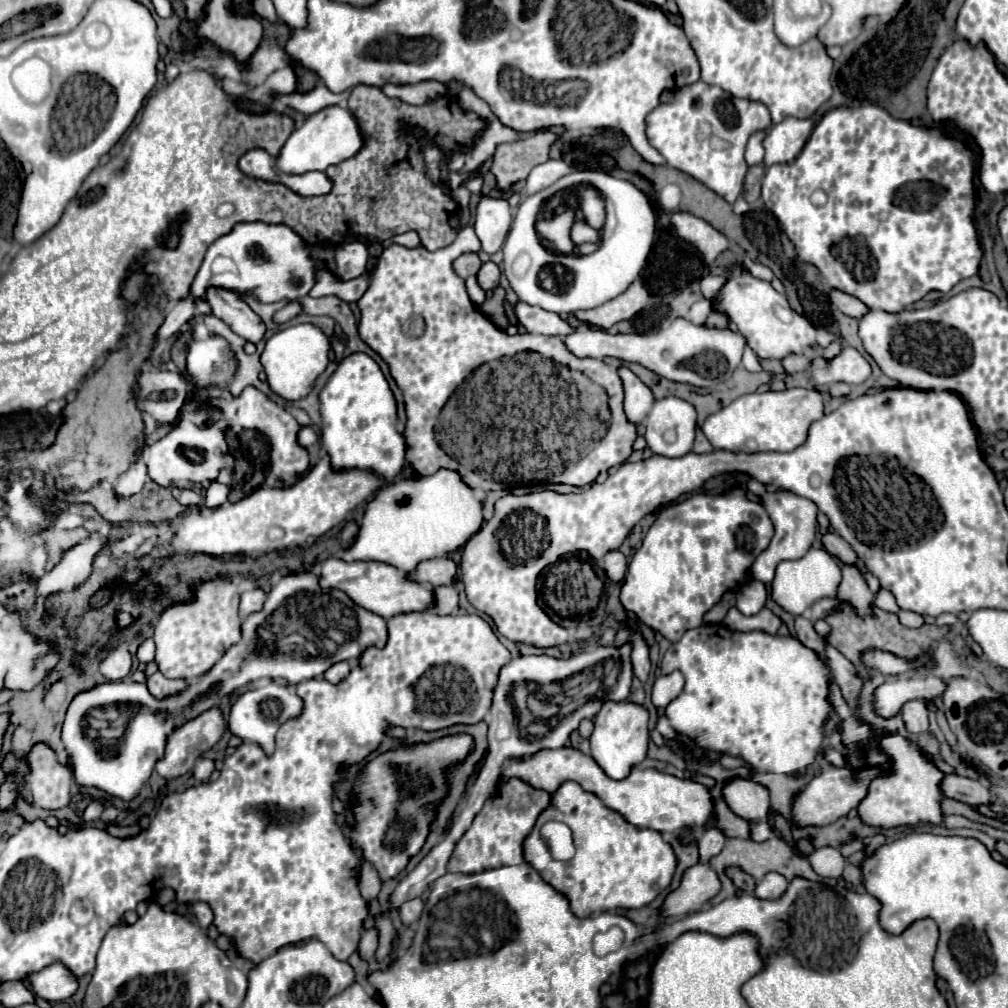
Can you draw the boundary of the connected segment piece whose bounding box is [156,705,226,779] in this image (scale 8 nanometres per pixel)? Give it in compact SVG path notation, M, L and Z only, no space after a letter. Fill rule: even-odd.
M214 705L212 709L206 709L204 713L196 715L194 719L186 721L184 725L176 727L170 735L168 735L168 741L166 741L166 749L164 749L164 757L156 763L156 771L160 773L160 777L164 779L176 779L188 771L192 771L194 767L194 761L198 757L202 757L206 751L210 751L224 735L226 731L226 719L220 711L218 705Z

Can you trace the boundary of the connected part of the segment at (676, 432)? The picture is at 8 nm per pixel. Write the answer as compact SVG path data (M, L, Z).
M666 397L654 403L648 413L646 441L652 453L664 457L682 457L692 451L698 429L694 405L678 397Z

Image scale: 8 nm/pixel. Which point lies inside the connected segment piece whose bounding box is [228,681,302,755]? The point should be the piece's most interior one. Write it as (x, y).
(256, 716)

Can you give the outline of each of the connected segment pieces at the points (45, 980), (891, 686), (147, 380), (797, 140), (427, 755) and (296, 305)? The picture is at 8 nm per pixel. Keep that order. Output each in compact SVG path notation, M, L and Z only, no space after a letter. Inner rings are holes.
M60 963L32 973L30 981L36 995L52 1003L62 1003L78 991L78 977L72 977L72 973L68 973L68 969Z
M892 677L876 691L874 709L882 717L892 717L910 699L934 699L944 693L944 679L940 677Z
M146 365L138 377L136 395L142 411L152 413L160 423L176 423L190 391L192 381L188 381L188 375Z
M788 117L782 123L774 125L764 139L764 149L766 149L764 163L774 165L774 163L792 161L806 145L814 127L816 127L814 117L806 117L806 119Z
M468 735L444 737L428 745L388 751L362 769L354 805L356 831L352 835L362 849L364 859L376 865L382 881L396 877L408 865L410 857L422 849L436 803L446 797L442 771L448 765L462 761L472 751L472 745L474 741Z
M290 301L274 315L274 321L276 323L286 323L286 321L294 319L296 315L300 315L300 301Z

